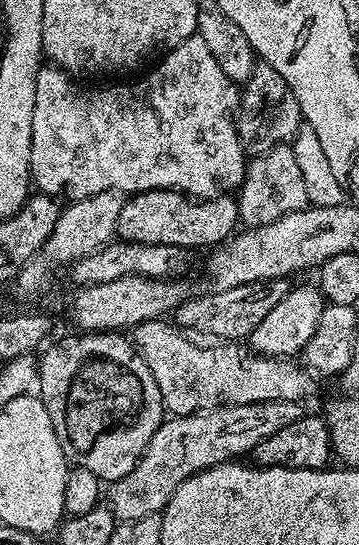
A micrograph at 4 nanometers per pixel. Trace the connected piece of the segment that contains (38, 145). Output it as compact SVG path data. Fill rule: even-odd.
M198 36L182 40L182 44L167 51L160 60L137 82L104 86L96 91L79 86L73 75L58 66L41 65L34 84L30 148L30 178L39 193L65 194L65 199L77 202L107 190L119 190L125 196L147 190L178 190L197 200L239 191L244 182L246 151L236 127L236 111L240 109L237 83L222 72L218 60L206 48L206 40Z

